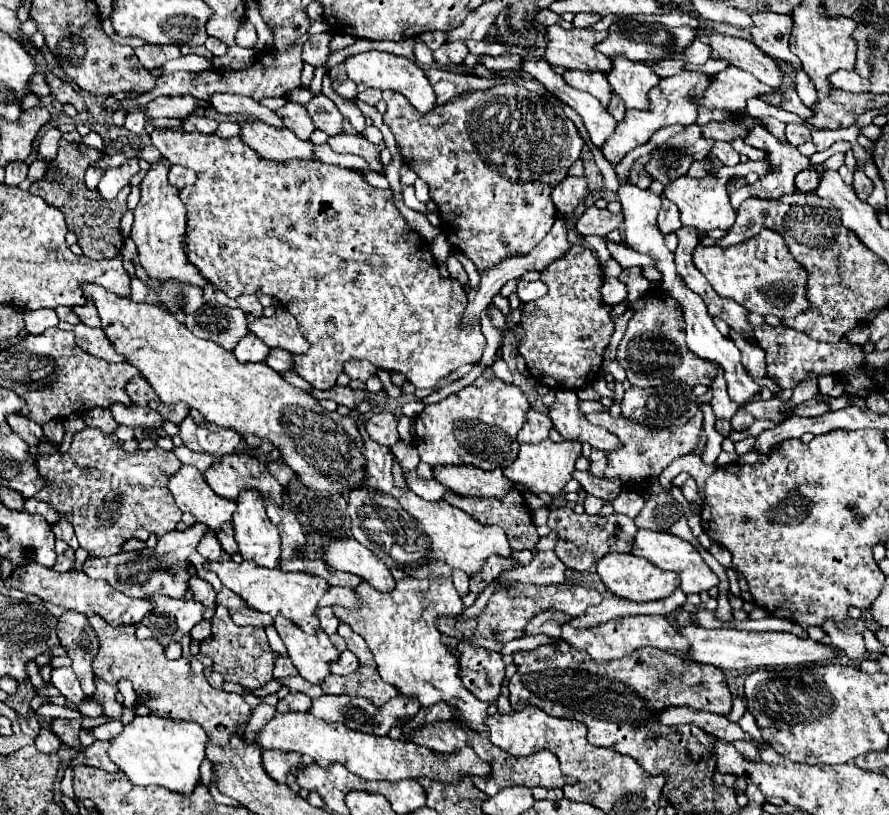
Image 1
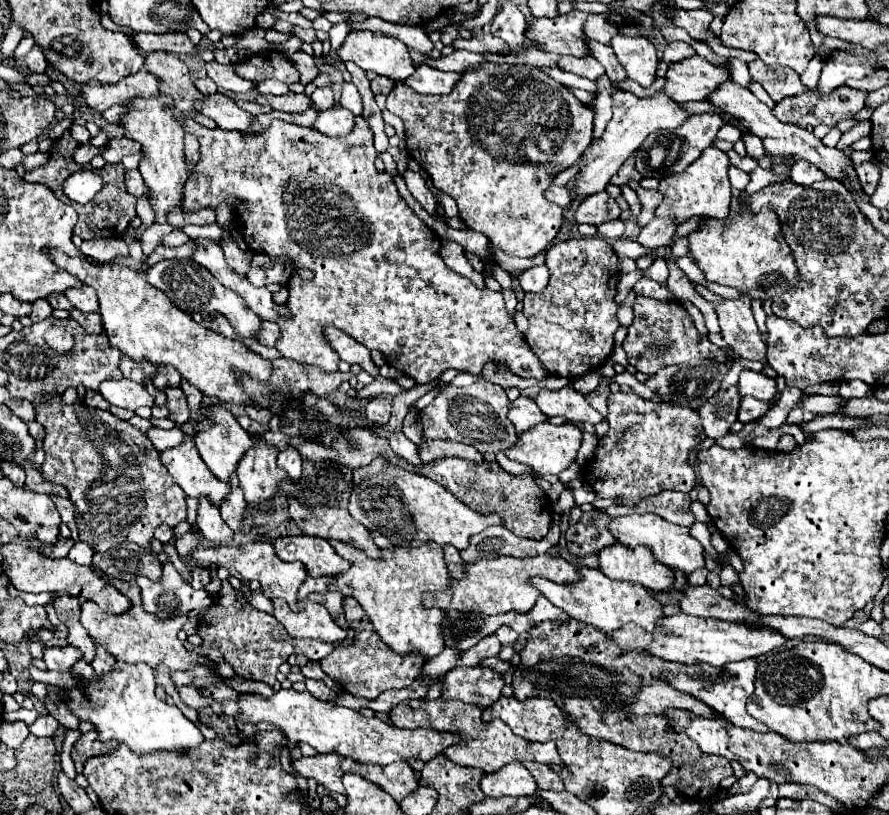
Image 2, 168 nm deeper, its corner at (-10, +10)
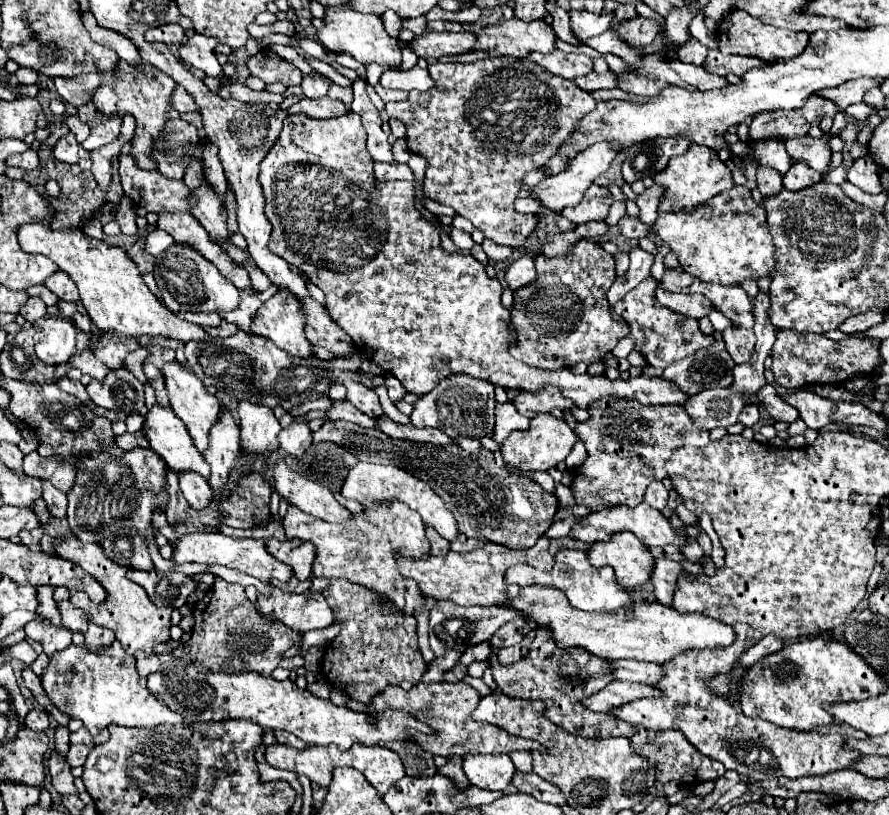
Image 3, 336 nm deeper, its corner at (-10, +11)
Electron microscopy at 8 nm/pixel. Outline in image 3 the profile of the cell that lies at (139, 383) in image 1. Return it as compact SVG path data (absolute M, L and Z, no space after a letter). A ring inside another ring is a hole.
M99 333L101 343L95 351L95 357L101 359L111 369L121 369L125 365L125 359L129 353L139 349L139 343L135 339L111 339L111 335Z

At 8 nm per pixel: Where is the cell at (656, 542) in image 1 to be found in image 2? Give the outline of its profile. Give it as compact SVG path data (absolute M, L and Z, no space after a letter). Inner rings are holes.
M627 514L627 516L617 516L607 524L609 532L615 536L615 540L619 544L625 544L629 548L635 548L639 544L647 544L655 558L671 568L679 568L683 572L693 572L697 568L705 566L705 558L703 558L703 546L689 536L689 528L685 526L677 526L671 524L655 514Z

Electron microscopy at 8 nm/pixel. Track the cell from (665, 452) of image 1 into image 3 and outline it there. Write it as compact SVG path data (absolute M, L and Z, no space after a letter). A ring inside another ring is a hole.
M599 399L599 403L593 403L587 409L591 415L589 421L577 423L575 427L575 433L585 441L585 447L587 447L587 461L577 469L575 479L571 483L575 501L587 505L591 511L609 509L621 503L639 505L643 501L647 485L651 481L661 481L667 477L665 463L673 455L673 449L677 449L679 445L704 447L710 441L710 434L707 430L702 430L702 435L685 434L687 430L681 429L681 423L685 421L682 414L685 412L681 410L683 407L677 404L645 407L641 403L635 403L635 399Z

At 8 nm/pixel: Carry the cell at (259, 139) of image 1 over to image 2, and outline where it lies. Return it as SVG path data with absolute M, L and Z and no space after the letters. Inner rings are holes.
M215 92L213 96L205 96L201 102L195 102L195 108L199 114L209 116L219 128L223 130L245 130L253 116L245 110L241 110L229 96Z

